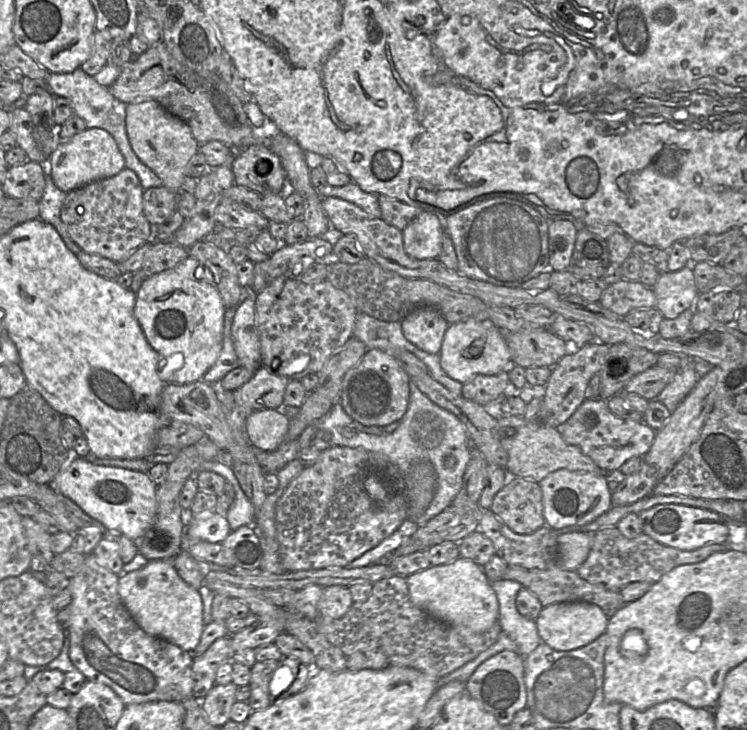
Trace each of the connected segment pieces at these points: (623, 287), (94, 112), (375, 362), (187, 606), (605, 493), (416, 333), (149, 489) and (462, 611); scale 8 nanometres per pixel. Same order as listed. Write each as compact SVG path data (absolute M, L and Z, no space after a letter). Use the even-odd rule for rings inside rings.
M622 279L605 289L599 303L620 317L624 317L633 309L655 307L656 296L652 288L645 286L639 280Z
M80 67L70 73L49 72L45 84L55 97L63 97L71 101L75 114L84 120L87 128L104 129L115 139L125 158L125 168L137 174L144 190L164 186L162 179L141 162L130 145L126 131L126 108L128 104L115 98L107 87L98 84L93 76L88 75Z
M368 349L362 360L345 374L339 403L354 421L363 426L385 427L405 415L409 405L410 380L394 356L379 349Z
M153 560L142 569L132 571L118 581L118 594L134 621L148 635L164 639L192 652L203 633L203 602L199 591L188 585L177 573L171 560Z
M561 469L549 474L540 483L545 525L556 531L591 523L611 509L611 492L604 475Z
M418 307L402 321L404 337L421 350L440 354L442 342L449 323L436 309Z
M69 450L69 463L64 464L49 486L56 492L72 500L88 516L98 520L108 530L119 531L131 540L140 540L154 522L156 515L157 486L144 472L125 468L95 465Z
M459 557L448 564L411 574L406 579L413 604L441 622L484 633L499 621L499 602L491 582L482 567L469 559Z

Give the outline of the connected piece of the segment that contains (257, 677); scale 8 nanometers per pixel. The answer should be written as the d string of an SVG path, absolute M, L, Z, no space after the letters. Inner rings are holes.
M257 661L251 667L251 677L248 684L250 688L250 696L247 701L251 708L251 712L266 709L284 692L284 689L280 686L280 692L274 694L273 697L270 693L270 682L272 676L280 667L285 667L285 665L281 665L280 661Z

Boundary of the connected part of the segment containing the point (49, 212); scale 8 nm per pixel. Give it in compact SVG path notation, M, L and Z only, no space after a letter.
M46 168L44 193L39 201L39 219L53 225L68 249L77 255L82 249L72 240L61 220L61 207L66 195L67 192L60 190L54 184Z

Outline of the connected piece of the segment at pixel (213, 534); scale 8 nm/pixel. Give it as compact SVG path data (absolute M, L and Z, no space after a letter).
M183 509L182 520L186 535L192 539L222 543L231 532L227 518L220 514L193 518L190 509Z

